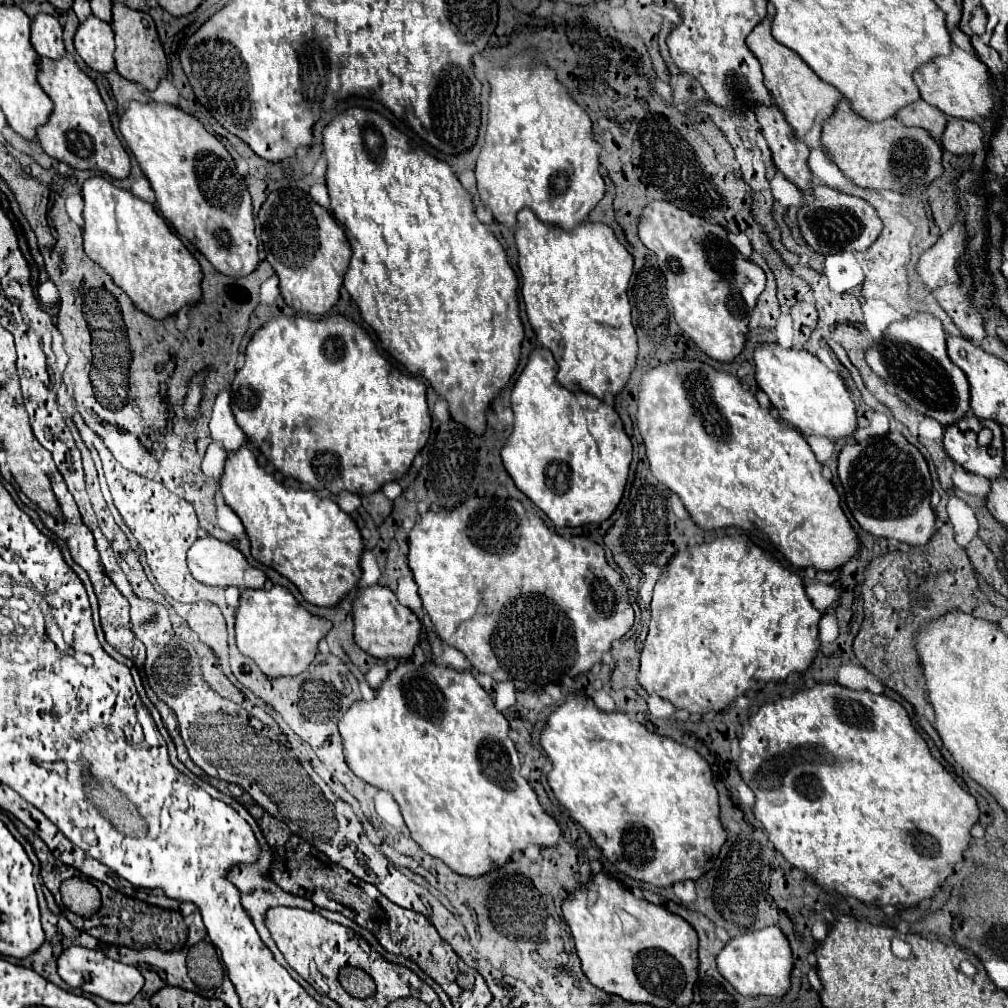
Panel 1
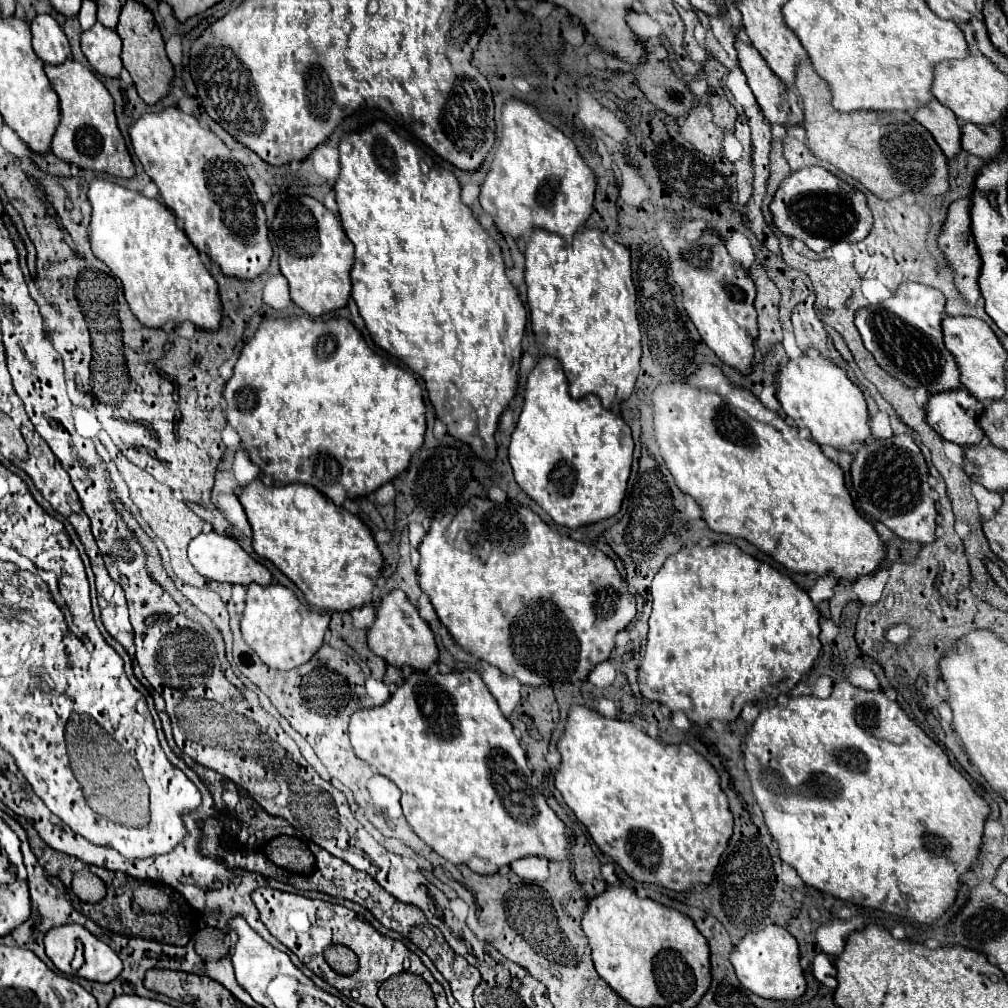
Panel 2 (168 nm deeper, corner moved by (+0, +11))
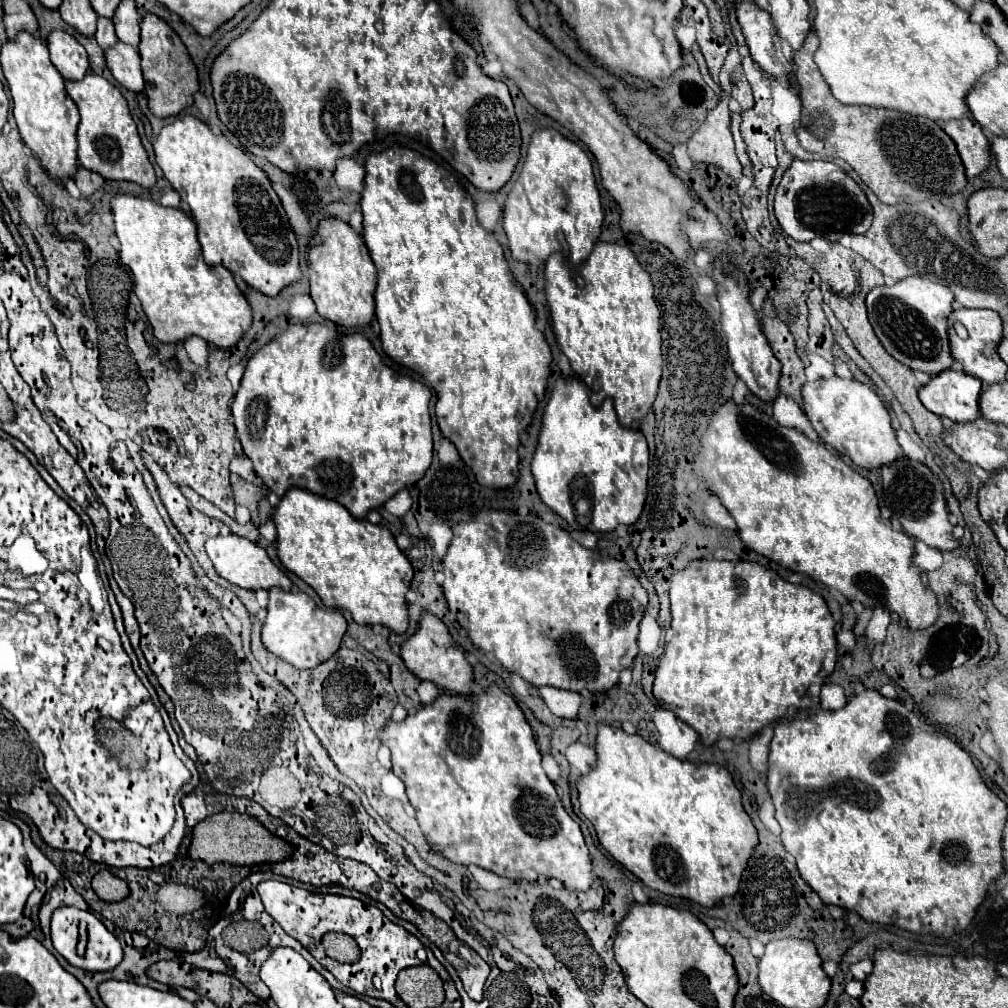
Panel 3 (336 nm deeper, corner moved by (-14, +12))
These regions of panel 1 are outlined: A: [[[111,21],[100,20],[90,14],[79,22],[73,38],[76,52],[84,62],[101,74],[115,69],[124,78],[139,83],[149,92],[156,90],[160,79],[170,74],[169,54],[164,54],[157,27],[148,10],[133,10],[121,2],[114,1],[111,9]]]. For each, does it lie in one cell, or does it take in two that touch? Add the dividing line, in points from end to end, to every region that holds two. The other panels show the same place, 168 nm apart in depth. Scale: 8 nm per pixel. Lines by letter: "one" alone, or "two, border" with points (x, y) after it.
A: two, border (109, 23), (114, 34), (114, 51), (112, 54), (114, 68)

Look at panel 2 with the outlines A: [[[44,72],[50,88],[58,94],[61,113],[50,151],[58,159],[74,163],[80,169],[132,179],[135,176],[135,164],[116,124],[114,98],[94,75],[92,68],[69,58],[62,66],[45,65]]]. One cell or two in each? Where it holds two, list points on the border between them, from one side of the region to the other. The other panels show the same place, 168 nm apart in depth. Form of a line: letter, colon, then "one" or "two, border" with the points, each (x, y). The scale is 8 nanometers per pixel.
A: one

